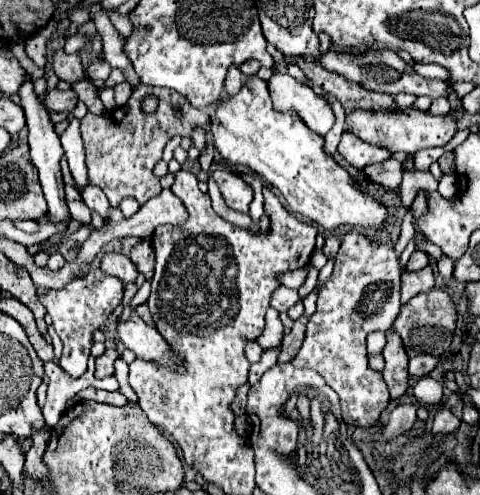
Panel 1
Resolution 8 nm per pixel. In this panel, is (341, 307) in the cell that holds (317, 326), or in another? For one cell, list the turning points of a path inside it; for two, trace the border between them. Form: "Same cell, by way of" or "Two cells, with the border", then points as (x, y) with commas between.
Same cell, by way of (328, 319)

